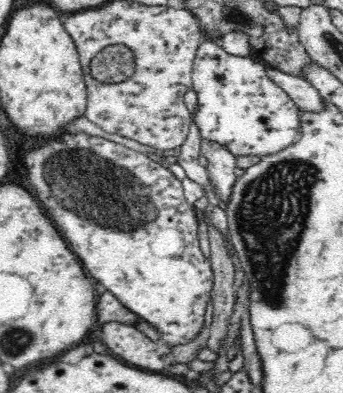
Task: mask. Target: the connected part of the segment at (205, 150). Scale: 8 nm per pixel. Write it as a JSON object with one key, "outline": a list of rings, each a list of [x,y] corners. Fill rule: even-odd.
{"outline":[[[208,139],[201,141],[200,153],[208,160],[205,169],[214,195],[219,201],[230,203],[232,188],[238,179],[234,173],[237,157],[228,152],[224,146]]]}

